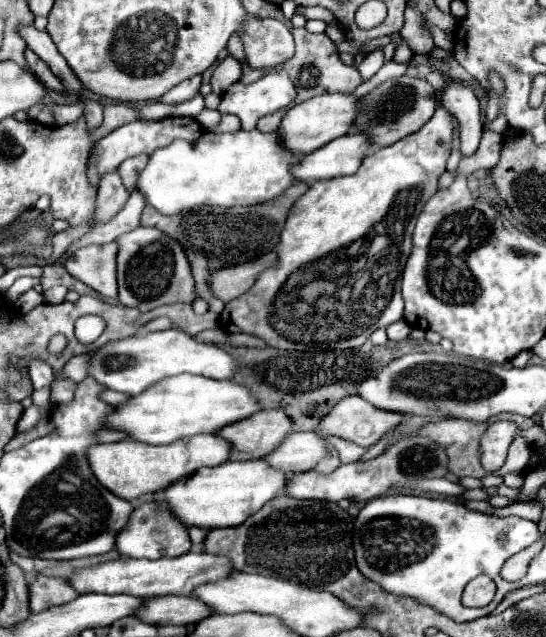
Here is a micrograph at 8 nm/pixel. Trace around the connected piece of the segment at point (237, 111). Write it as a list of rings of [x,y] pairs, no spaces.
[[[272,70],[270,74],[258,78],[252,84],[232,84],[224,92],[224,96],[220,100],[220,106],[218,106],[218,112],[238,116],[240,122],[242,122],[242,130],[254,130],[256,122],[262,116],[266,116],[266,114],[270,114],[274,110],[286,108],[290,102],[294,102],[294,98],[296,98],[296,88],[294,88],[290,76],[284,70]]]

